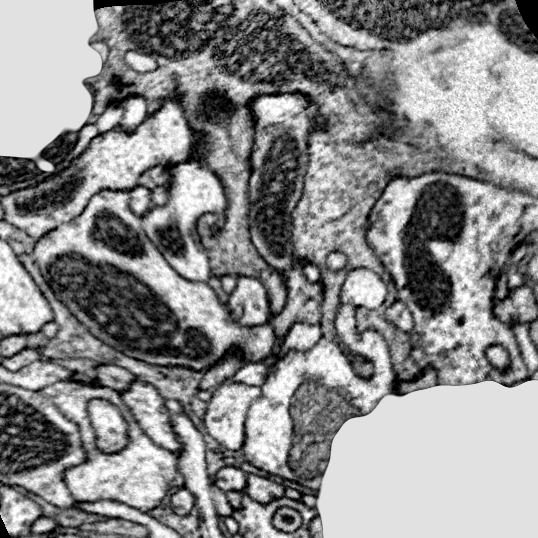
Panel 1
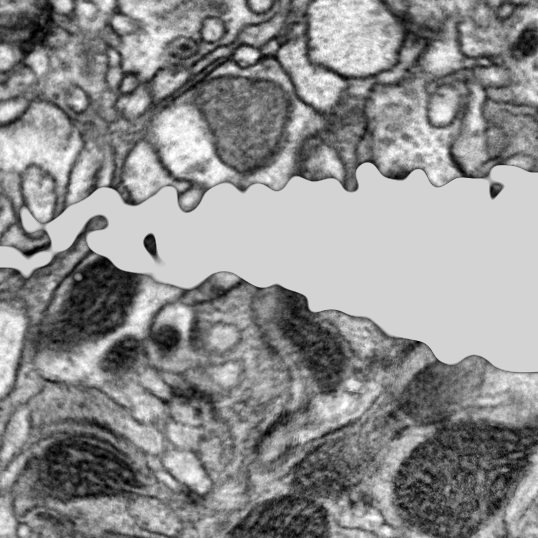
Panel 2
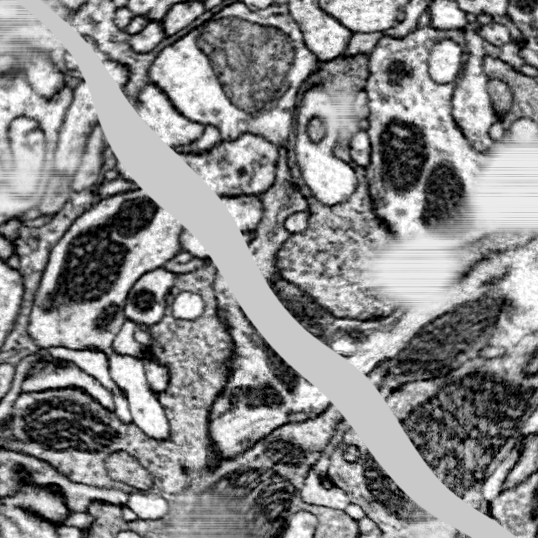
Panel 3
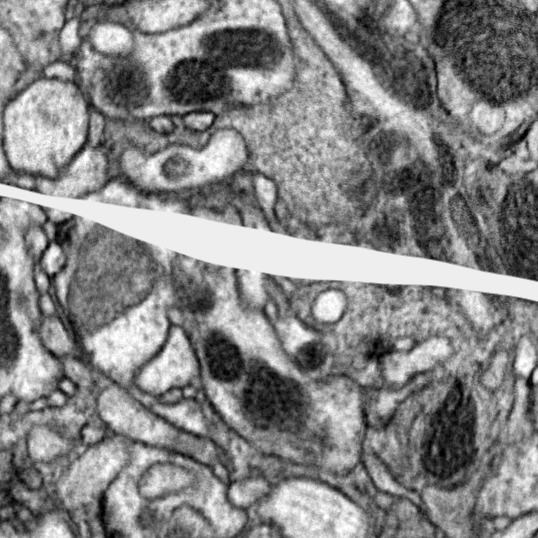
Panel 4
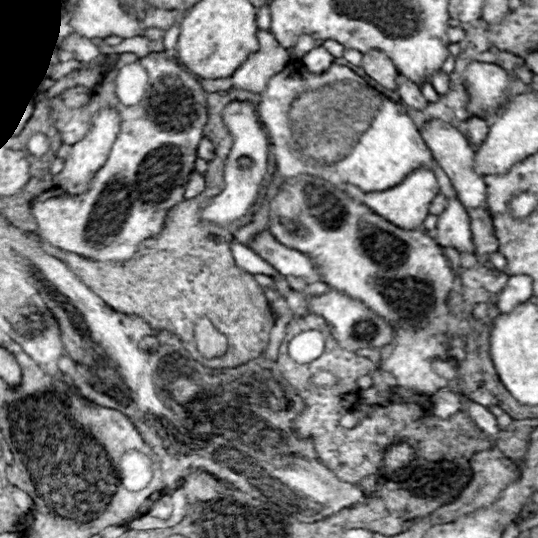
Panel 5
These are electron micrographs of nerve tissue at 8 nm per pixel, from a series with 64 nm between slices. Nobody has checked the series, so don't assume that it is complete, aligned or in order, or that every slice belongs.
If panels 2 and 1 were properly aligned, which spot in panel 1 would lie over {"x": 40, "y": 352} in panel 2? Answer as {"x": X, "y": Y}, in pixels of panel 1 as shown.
{"x": 50, "y": 268}

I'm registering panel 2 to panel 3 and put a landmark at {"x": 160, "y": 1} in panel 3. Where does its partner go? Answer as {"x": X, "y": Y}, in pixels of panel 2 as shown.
{"x": 152, "y": 60}

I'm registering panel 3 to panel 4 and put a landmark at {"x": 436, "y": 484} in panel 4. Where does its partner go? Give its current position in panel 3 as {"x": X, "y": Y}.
{"x": 26, "y": 415}

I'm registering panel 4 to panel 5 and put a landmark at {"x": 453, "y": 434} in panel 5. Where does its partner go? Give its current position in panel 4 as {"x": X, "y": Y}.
{"x": 402, "y": 451}

